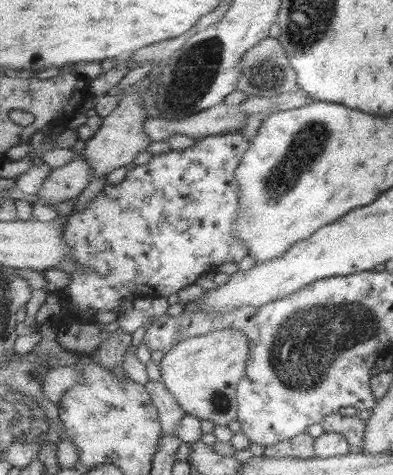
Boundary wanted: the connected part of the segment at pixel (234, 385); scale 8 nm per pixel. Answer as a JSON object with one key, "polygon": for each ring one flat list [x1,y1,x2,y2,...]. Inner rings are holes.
{"polygon":[[230,327,184,339,172,351,165,353,160,364,163,381,178,397,188,415,228,426,232,420,239,420,239,386,246,378,250,356,252,337,242,329]]}

